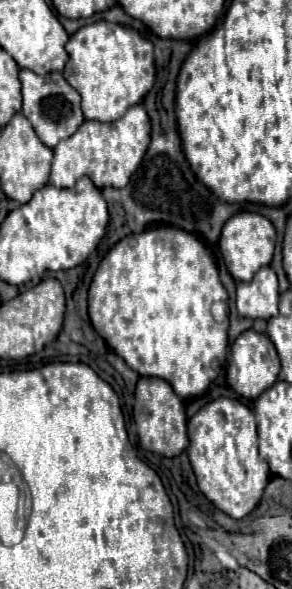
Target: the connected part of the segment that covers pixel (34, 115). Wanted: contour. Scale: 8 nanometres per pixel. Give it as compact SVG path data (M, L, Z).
M20 70L20 82L22 82L22 98L24 98L22 114L30 120L44 146L54 148L60 140L72 136L80 128L80 124L84 122L80 110L80 94L64 80L60 72L38 76L30 70Z

